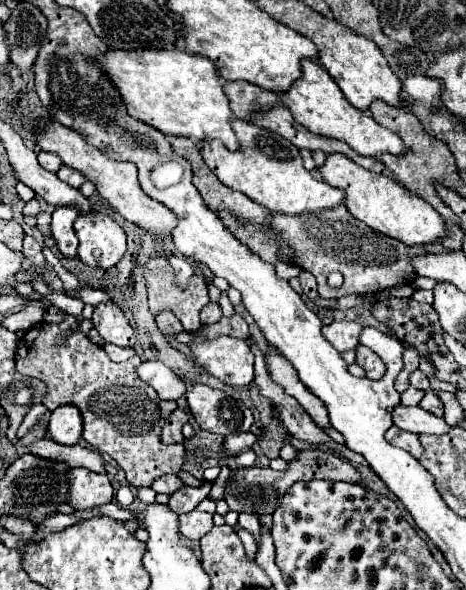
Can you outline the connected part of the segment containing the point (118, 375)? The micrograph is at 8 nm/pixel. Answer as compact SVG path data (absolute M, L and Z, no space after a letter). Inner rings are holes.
M66 316L62 324L38 324L30 328L20 340L16 354L16 370L22 376L34 376L48 386L42 404L48 410L56 410L64 404L78 406L84 420L82 438L94 450L110 454L126 472L132 486L150 488L156 478L182 470L184 446L166 446L160 442L160 430L172 410L176 410L176 402L160 400L156 392L138 378L136 368L140 364L140 356L132 356L120 364L112 362L100 346L78 332L74 316ZM68 330L72 330L72 334L62 344L56 344L56 338Z

